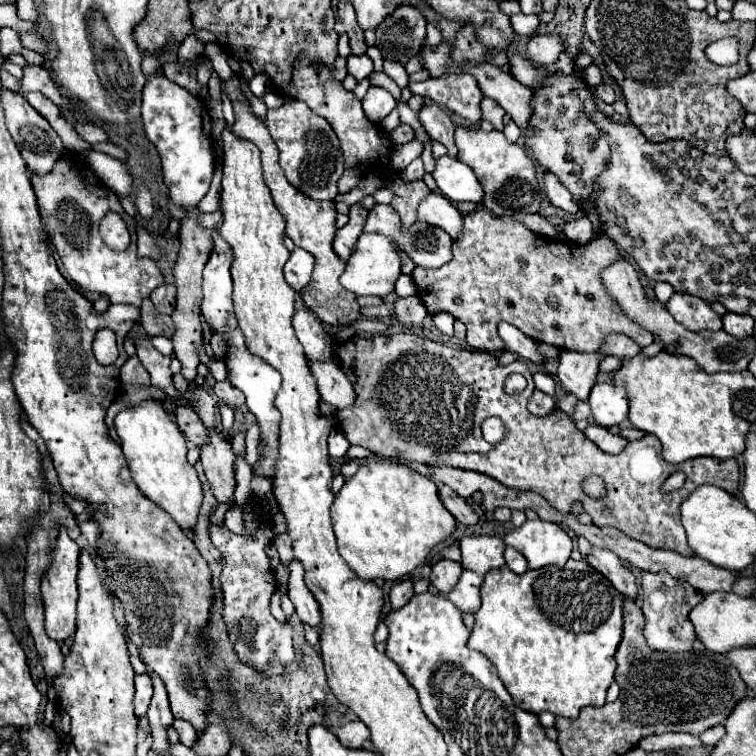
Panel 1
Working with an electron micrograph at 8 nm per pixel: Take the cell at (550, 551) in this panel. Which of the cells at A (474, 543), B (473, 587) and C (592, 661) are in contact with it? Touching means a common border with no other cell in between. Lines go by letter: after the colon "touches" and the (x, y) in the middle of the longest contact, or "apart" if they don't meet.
A: touches (504, 541)
B: apart
C: touches (550, 567)

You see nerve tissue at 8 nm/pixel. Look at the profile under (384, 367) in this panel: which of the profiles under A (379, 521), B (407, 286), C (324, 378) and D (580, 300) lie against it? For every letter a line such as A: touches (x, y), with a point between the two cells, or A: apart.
A: touches (394, 460)
B: apart
C: touches (351, 404)
D: touches (481, 350)

